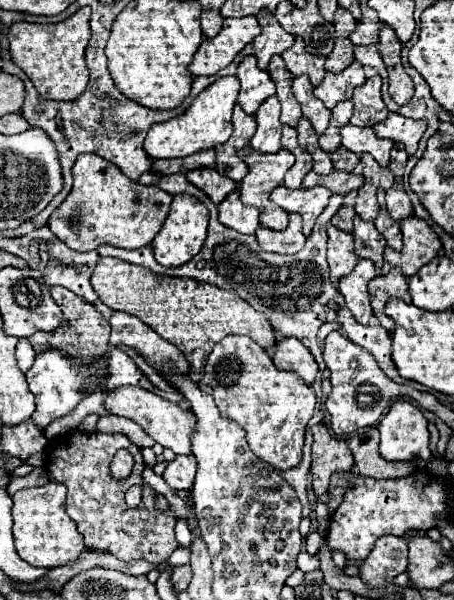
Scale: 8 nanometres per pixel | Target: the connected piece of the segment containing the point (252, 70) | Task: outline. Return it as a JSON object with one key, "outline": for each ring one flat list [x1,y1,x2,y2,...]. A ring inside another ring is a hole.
{"outline":[[253,56,243,58,237,68,237,78,241,80,241,92,237,102,249,114,255,114,261,102,275,94,275,82,271,80,267,70,261,70,257,66,257,60]]}

